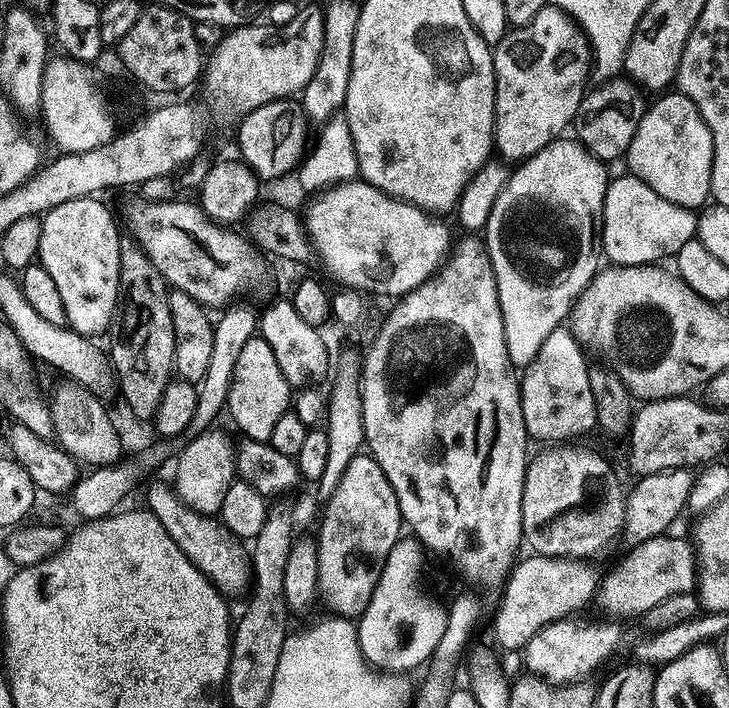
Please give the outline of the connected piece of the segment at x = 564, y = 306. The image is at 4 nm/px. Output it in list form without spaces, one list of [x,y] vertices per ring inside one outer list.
[[[572,138],[557,139],[517,168],[520,169],[516,176],[507,177],[490,210],[488,223],[482,229],[482,243],[498,286],[508,363],[513,369],[524,370],[542,350],[542,342],[565,323],[582,290],[597,274],[598,217],[604,208],[610,178],[604,173],[605,165]]]

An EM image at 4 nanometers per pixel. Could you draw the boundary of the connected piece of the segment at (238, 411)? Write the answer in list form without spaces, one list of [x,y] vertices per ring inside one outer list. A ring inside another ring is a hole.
[[[259,334],[250,337],[241,347],[234,362],[232,380],[229,382],[226,412],[232,415],[234,423],[240,427],[241,437],[267,442],[274,434],[274,426],[282,414],[289,411],[294,392],[286,378],[280,373],[274,351]]]

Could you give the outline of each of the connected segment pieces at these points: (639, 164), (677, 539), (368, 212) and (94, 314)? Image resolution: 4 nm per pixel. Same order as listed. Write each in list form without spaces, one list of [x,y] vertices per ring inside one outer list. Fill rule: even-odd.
[[[672,91],[655,99],[658,101],[652,109],[641,115],[626,153],[626,161],[632,171],[629,173],[662,198],[680,207],[696,210],[705,203],[704,199],[709,199],[712,190],[712,135],[698,106],[694,106],[694,102],[690,102],[683,92]]]
[[[663,534],[637,543],[624,565],[603,577],[604,602],[614,612],[643,617],[651,608],[679,592],[691,592],[698,584],[698,552],[680,536]]]
[[[347,184],[337,192],[340,193],[332,195],[323,206],[306,215],[306,227],[319,259],[324,259],[333,274],[348,284],[346,286],[361,293],[377,292],[380,296],[399,298],[429,283],[441,271],[440,263],[448,252],[448,228],[440,221],[443,219],[412,204],[408,204],[408,214],[402,214],[400,205],[403,200],[387,196],[373,184]]]
[[[83,196],[48,209],[43,213],[40,225],[42,238],[38,263],[50,278],[54,278],[54,286],[58,286],[58,294],[62,294],[67,327],[89,338],[96,338],[99,332],[107,333],[120,299],[118,242],[122,232],[116,229],[111,210],[100,198]]]

